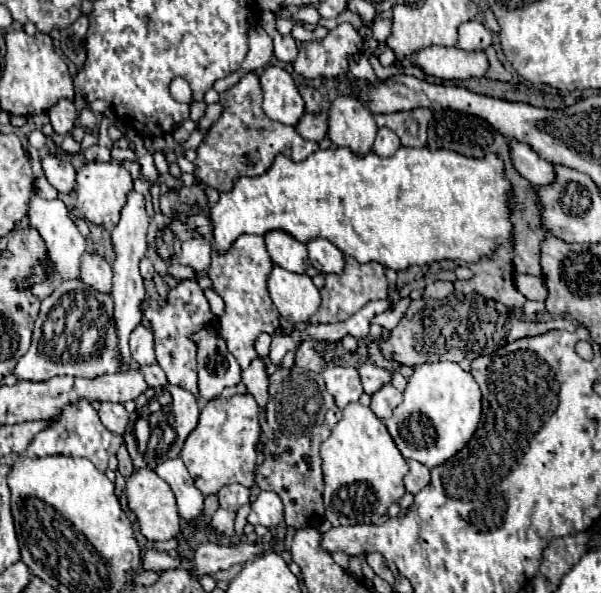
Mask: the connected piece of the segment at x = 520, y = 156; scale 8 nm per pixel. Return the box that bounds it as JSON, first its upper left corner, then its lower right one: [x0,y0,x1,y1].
[511,141,555,187]

